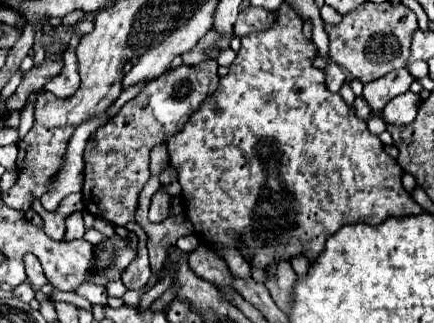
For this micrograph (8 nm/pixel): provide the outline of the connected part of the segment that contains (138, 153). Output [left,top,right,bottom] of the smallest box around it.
[82,59,218,227]

